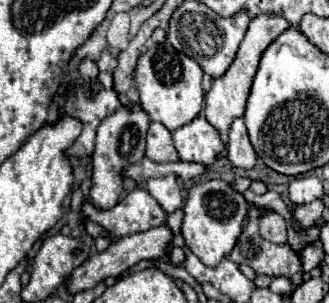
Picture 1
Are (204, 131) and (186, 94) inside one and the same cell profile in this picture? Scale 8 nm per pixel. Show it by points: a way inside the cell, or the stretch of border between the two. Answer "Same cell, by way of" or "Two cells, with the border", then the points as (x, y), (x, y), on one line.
Two cells, with the border (172, 132), (189, 124), (194, 118), (202, 114)

